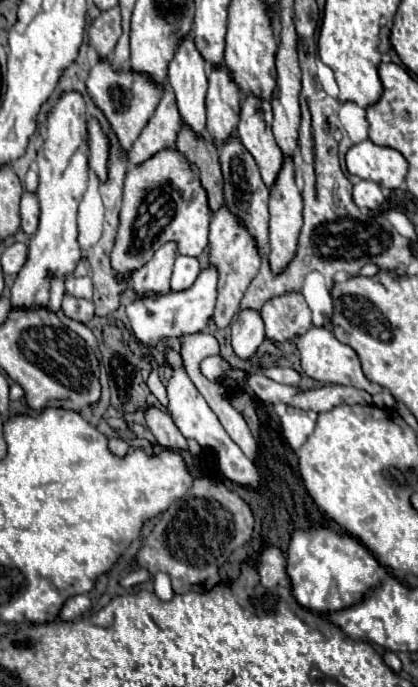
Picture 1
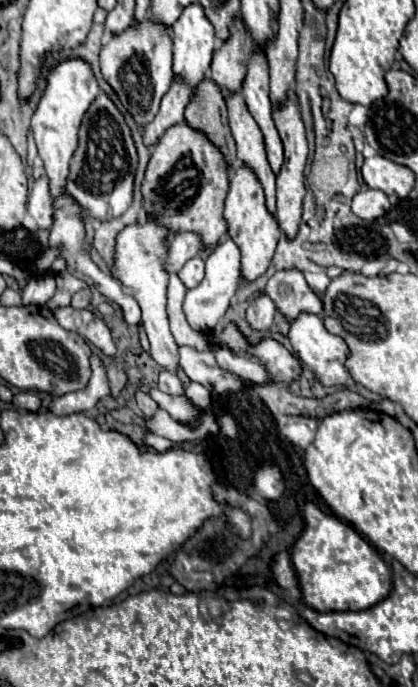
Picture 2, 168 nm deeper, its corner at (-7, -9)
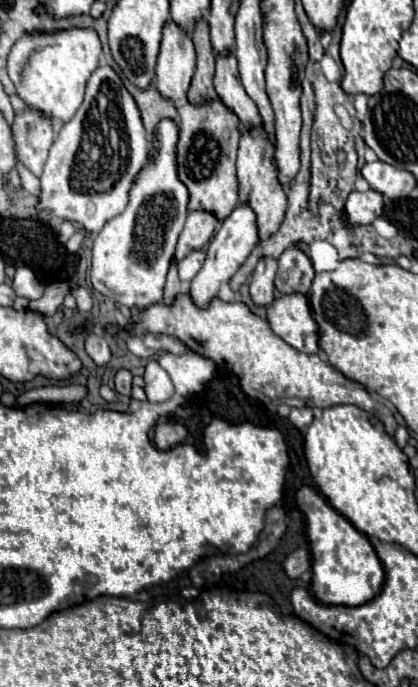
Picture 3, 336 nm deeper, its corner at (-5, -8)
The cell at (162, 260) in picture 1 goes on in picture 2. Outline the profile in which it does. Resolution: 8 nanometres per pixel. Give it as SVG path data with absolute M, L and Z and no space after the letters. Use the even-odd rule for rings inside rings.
M184 232L184 234L176 234L170 242L168 242L168 256L166 256L166 272L168 274L178 274L180 268L194 256L198 256L202 250L200 238L198 234L192 232Z

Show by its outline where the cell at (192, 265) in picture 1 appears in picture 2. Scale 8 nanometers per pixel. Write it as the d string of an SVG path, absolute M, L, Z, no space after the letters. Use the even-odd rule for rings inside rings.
M192 258L184 264L184 268L178 272L178 278L184 282L186 288L194 288L202 282L204 278L204 260L202 258Z

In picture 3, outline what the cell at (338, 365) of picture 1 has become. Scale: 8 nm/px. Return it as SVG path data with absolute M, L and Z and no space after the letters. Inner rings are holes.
M286 293L266 307L272 331L288 345L304 353L318 353L318 325L312 319L308 299L302 293Z

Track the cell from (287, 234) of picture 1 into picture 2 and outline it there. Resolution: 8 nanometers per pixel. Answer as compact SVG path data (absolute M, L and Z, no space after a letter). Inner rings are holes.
M290 98L282 110L272 112L276 128L280 132L280 138L284 142L284 164L280 168L280 174L276 176L276 198L278 198L278 210L276 210L276 220L280 230L286 234L286 238L294 238L298 234L298 226L302 222L302 200L306 196L304 188L304 166L306 166L306 156L308 156L308 144L306 144L306 134L304 134L304 124L300 118L298 102L296 98Z

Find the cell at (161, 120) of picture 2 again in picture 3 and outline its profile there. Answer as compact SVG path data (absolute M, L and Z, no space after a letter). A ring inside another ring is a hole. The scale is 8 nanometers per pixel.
M168 19L164 25L156 63L158 91L168 99L180 101L180 97L186 97L194 69L196 69L196 51L192 37L172 19Z

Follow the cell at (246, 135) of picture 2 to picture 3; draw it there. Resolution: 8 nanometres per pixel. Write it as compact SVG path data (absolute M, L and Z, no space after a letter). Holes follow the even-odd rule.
M234 53L216 55L214 89L216 89L218 97L240 117L240 131L262 123L262 117L256 109L256 103L244 91L244 85L238 75L238 63L236 63Z

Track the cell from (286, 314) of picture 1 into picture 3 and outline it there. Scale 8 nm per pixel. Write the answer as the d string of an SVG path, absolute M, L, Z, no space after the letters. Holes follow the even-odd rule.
M288 247L278 259L276 289L280 293L308 293L314 279L314 267L308 255L298 247Z

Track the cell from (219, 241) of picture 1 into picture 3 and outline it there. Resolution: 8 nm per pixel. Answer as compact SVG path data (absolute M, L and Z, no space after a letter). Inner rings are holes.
M264 125L246 129L242 133L240 147L238 147L238 161L236 161L238 181L240 181L240 201L250 203L250 207L254 209L254 213L258 217L258 229L260 229L262 239L266 239L278 231L278 227L284 219L284 213L286 213L286 205L288 205L286 187L278 179L274 153L276 153L276 147L272 145Z

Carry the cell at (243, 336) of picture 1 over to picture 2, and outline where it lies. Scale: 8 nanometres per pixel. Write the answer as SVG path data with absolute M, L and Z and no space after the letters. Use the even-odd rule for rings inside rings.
M258 296L252 300L252 304L248 306L248 312L246 312L246 320L250 322L250 326L258 332L264 332L272 326L274 322L274 314L276 314L276 308L272 304L272 300L268 296Z

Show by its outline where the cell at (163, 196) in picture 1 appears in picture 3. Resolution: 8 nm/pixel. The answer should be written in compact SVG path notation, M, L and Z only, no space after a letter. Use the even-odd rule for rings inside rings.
M220 97L202 103L184 101L178 105L180 141L178 141L178 173L190 191L190 209L212 211L220 221L238 203L236 151L240 141L240 119L232 113Z

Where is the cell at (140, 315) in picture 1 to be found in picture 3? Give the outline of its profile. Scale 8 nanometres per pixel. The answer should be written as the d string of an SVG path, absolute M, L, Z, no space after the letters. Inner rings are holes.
M238 203L234 211L222 221L220 229L212 237L208 251L206 251L206 261L200 269L200 273L192 279L190 285L190 295L198 307L206 307L212 297L218 295L222 281L230 281L230 277L238 271L238 267L246 261L250 255L252 247L258 243L258 225L256 225L256 215L248 203Z

